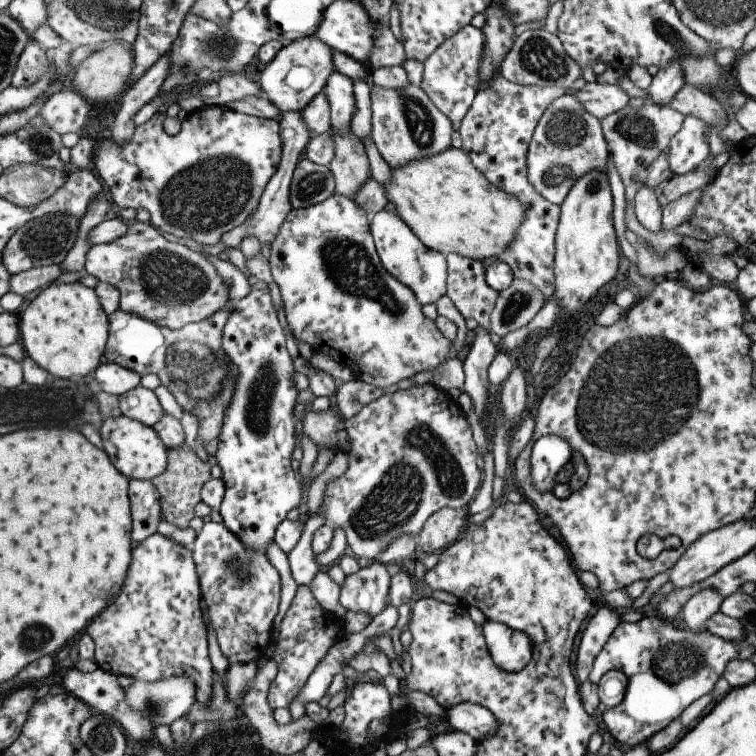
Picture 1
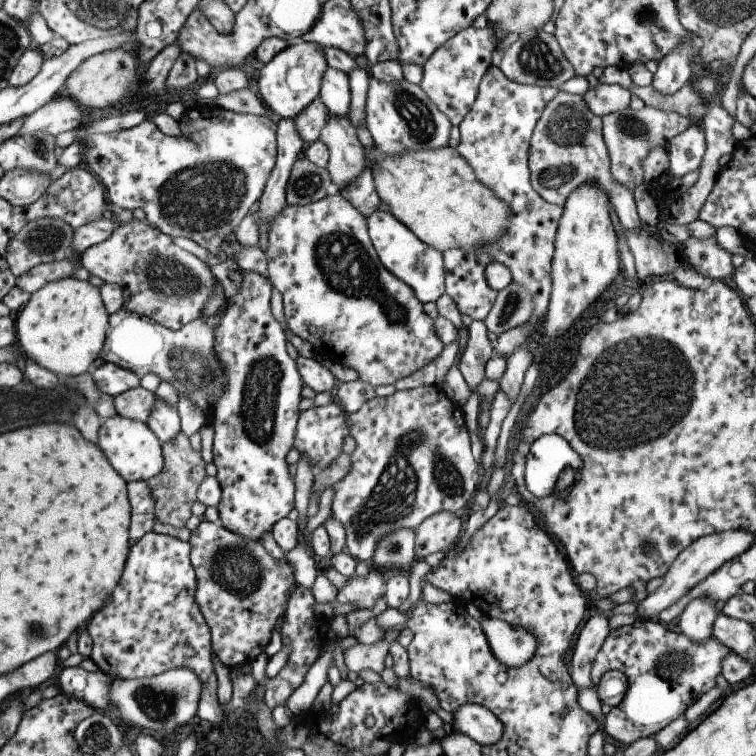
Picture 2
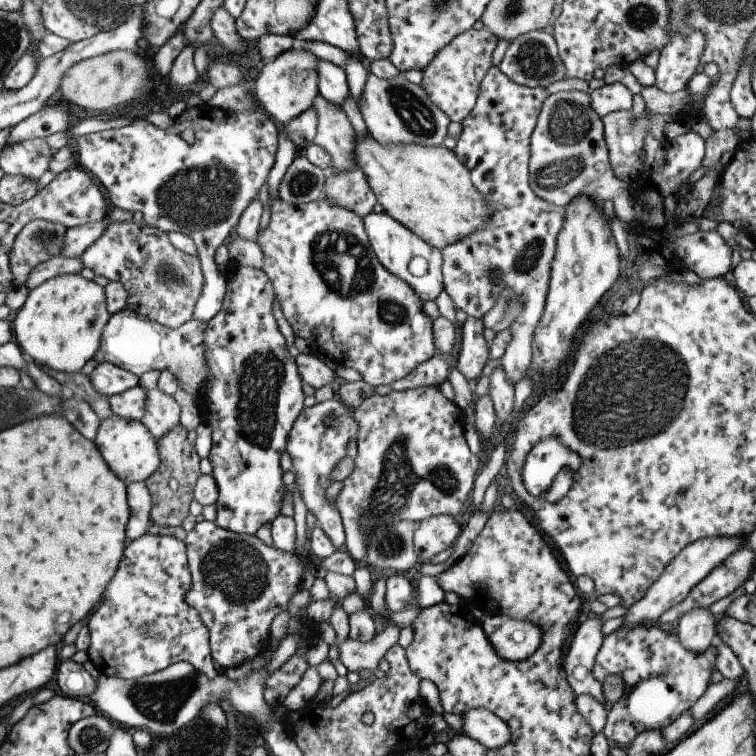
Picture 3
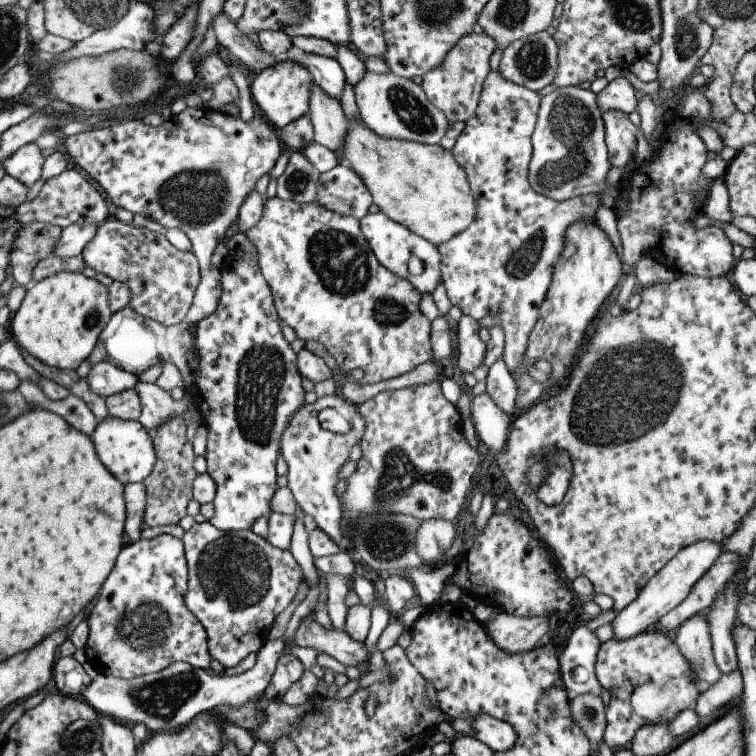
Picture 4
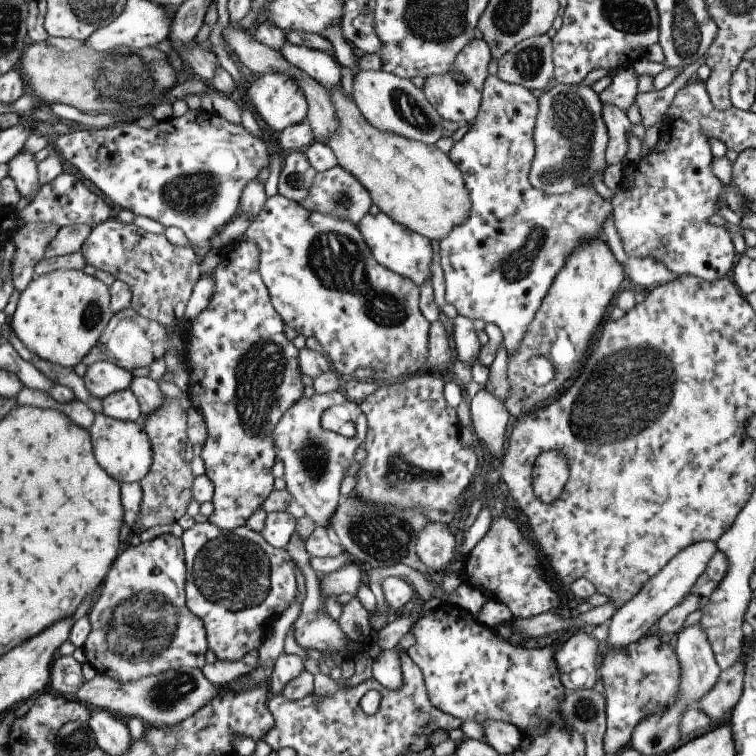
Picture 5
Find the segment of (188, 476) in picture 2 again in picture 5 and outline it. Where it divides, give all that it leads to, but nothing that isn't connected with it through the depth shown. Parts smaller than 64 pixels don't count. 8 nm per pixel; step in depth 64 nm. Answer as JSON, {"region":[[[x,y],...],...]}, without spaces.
{"region":[[[165,396],[165,402],[157,411],[143,420],[142,428],[151,442],[153,463],[148,474],[139,482],[143,490],[141,511],[135,519],[138,532],[158,525],[174,524],[186,514],[193,499],[192,485],[195,479],[190,463],[195,457],[193,444],[186,435],[187,411],[181,407],[180,399]]]}

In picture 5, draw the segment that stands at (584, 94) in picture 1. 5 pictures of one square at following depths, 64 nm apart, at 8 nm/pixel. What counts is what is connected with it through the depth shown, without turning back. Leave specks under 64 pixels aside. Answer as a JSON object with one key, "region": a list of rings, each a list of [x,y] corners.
{"region":[[[633,68],[619,69],[610,85],[598,94],[603,105],[614,105],[626,111],[638,96],[638,76]]]}

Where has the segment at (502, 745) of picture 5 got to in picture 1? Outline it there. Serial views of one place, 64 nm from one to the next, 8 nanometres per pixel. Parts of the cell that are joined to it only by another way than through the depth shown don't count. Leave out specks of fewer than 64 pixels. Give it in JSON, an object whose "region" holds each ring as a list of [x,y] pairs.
{"region":[[[459,702],[458,706],[444,709],[445,719],[457,730],[469,734],[479,744],[486,735],[493,735],[498,728],[495,716],[486,707],[473,702]]]}

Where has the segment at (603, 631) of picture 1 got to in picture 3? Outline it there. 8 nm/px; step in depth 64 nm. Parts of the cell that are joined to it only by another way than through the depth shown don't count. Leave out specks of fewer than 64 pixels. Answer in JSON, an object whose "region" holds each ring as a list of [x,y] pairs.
{"region":[[[598,616],[587,619],[574,634],[568,656],[562,664],[575,696],[591,694],[605,702],[602,685],[594,678],[593,666],[603,643],[603,621]]]}

